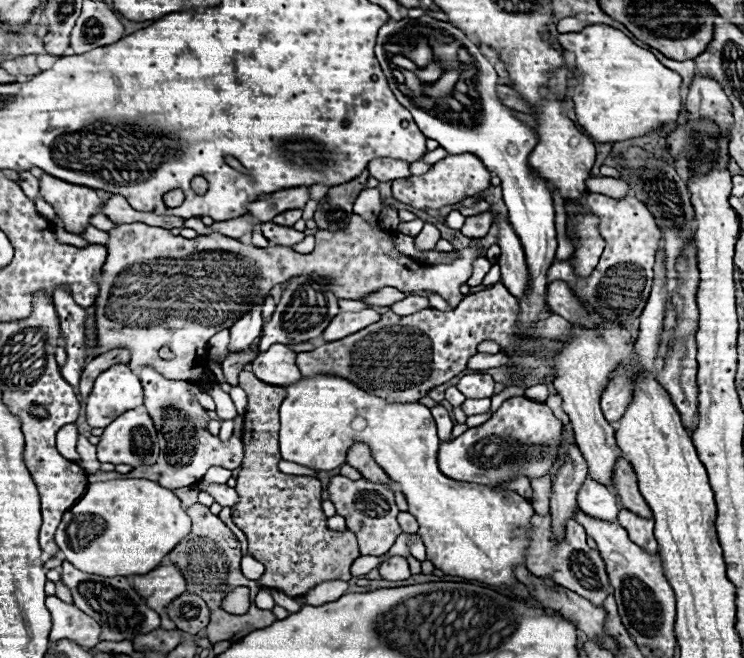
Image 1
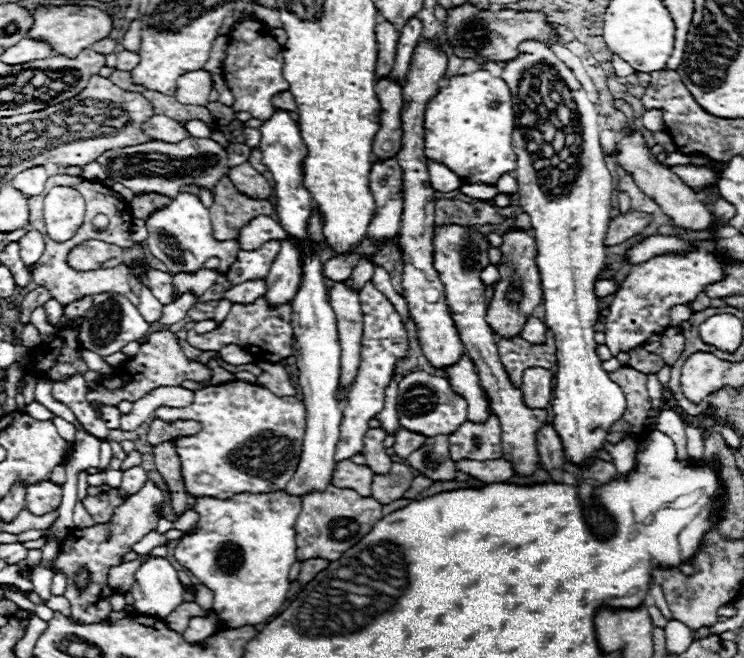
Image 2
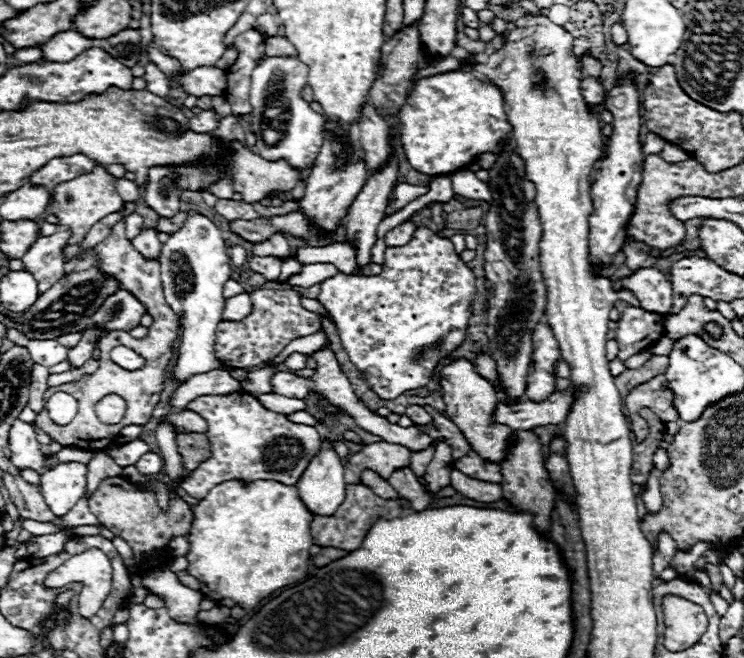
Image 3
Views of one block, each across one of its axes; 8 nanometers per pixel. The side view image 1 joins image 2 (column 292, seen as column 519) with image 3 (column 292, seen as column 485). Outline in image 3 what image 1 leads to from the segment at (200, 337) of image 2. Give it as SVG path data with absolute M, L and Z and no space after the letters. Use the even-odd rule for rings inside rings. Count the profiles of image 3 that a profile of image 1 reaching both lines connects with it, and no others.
M252 290L252 312L240 320L222 320L216 328L216 356L236 368L252 368L276 358L292 340L314 334L322 328L320 316L300 306L300 294L294 290Z

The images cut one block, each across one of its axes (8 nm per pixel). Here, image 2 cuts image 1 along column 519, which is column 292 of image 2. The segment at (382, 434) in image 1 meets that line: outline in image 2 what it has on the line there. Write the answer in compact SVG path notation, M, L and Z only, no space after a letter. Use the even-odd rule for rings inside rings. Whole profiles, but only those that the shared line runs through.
M284 490L270 494L244 492L226 500L210 496L196 498L192 508L198 512L198 530L180 538L174 548L174 558L214 592L214 610L218 612L222 626L254 626L274 616L290 590L288 574L290 566L296 562L294 524L302 512L302 498L286 494Z

